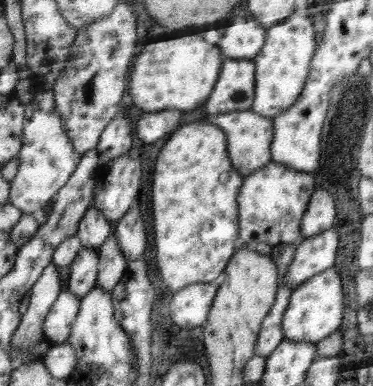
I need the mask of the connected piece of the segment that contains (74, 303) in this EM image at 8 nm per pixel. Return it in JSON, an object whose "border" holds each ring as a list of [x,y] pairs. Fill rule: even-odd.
{"border":[[[65,290],[59,294],[58,300],[51,306],[42,328],[45,336],[56,343],[67,343],[71,334],[71,326],[80,312],[80,299],[73,292]]]}

